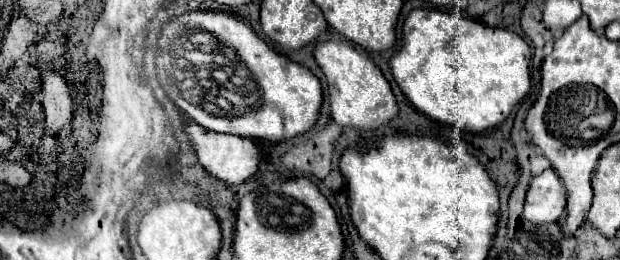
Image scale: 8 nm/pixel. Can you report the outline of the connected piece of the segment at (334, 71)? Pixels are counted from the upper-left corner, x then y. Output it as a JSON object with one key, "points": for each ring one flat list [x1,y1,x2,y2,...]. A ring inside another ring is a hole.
{"points":[[347,40,319,42,313,50,313,56,327,78,331,118,337,124,371,130,371,128,377,128,383,122,391,120,399,112,391,86,383,78,381,70,373,64,371,58,361,54,351,42,347,42]]}

